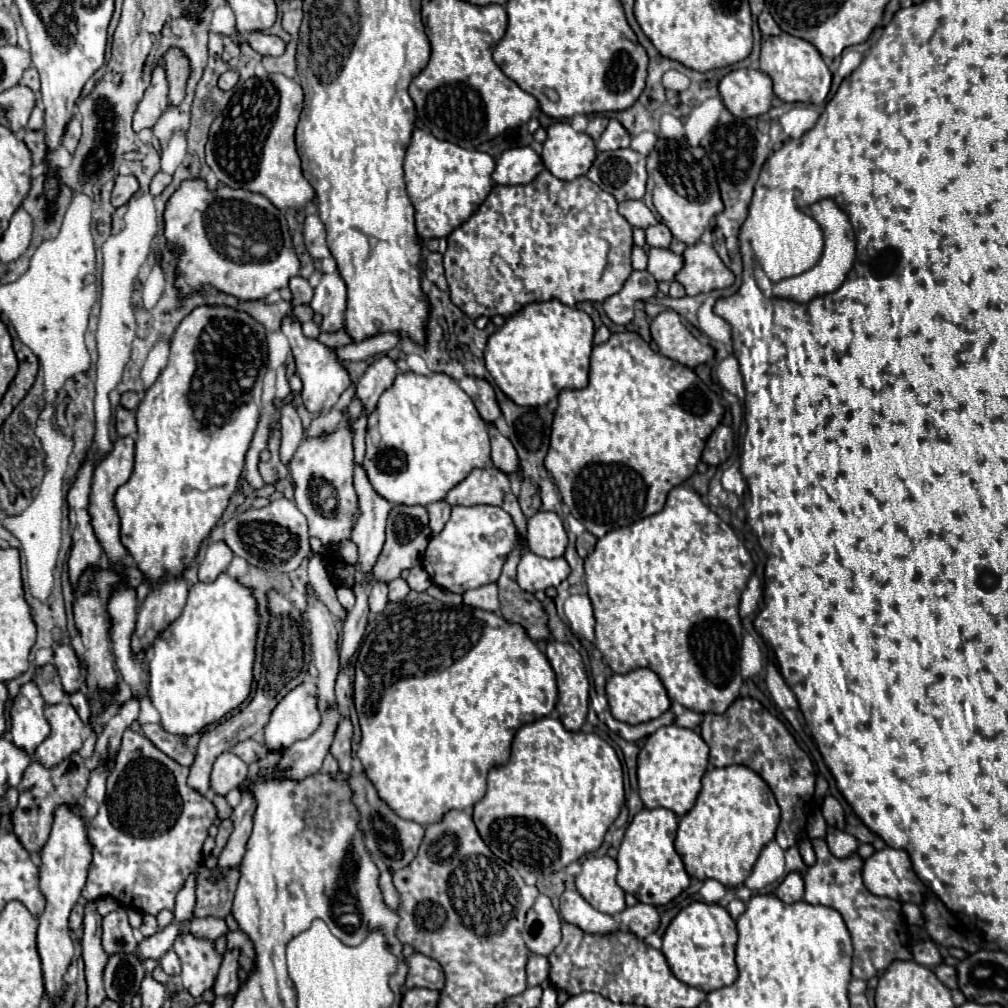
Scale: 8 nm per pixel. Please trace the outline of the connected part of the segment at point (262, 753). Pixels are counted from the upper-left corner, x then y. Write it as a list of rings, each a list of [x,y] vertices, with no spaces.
[[[256,740],[238,742],[238,744],[232,748],[232,752],[234,752],[242,762],[246,762],[246,764],[252,764],[252,762],[256,762],[256,760],[262,760],[262,758],[266,758],[266,754],[268,754],[268,750],[266,750],[262,744],[258,744]]]

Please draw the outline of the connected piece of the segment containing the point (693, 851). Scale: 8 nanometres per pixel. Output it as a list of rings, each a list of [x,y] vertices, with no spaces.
[[[746,766],[710,768],[702,778],[702,790],[694,808],[682,816],[676,832],[676,852],[686,872],[698,880],[718,880],[726,888],[744,884],[762,848],[774,840],[780,808],[768,784]]]

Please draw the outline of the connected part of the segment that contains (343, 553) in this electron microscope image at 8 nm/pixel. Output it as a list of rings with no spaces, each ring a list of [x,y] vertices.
[[[344,542],[340,544],[340,560],[344,560],[346,564],[356,564],[358,562],[358,546],[354,542]]]

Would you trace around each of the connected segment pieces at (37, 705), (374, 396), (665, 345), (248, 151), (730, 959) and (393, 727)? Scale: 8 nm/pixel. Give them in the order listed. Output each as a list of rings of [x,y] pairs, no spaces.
[[[28,682],[20,688],[18,696],[14,698],[10,716],[14,746],[32,756],[38,744],[50,734],[50,724],[44,718],[44,700],[34,682]]]
[[[384,356],[376,360],[372,366],[368,366],[364,376],[358,380],[356,398],[362,402],[362,408],[366,410],[368,416],[378,406],[378,398],[382,396],[382,392],[390,388],[390,384],[394,384],[396,376],[398,376],[396,362]]]
[[[662,312],[650,322],[650,334],[660,354],[694,368],[714,356],[714,348],[700,344],[680,322],[678,312]]]
[[[282,74],[250,78],[234,88],[230,104],[210,126],[206,162],[216,178],[230,188],[246,188],[266,196],[276,208],[300,210],[314,198],[314,188],[304,178],[294,146],[294,130],[304,104],[302,86]]]
[[[692,902],[690,906],[682,908],[680,914],[670,922],[662,942],[662,952],[674,976],[688,986],[712,992],[730,986],[738,978],[738,968],[734,962],[738,930],[728,910],[720,904]]]
[[[432,602],[432,604],[422,604],[416,608],[406,608],[398,614],[384,618],[366,636],[366,640],[360,646],[358,658],[356,658],[354,706],[356,706],[360,728],[362,728],[362,742],[358,748],[358,758],[364,766],[364,774],[378,790],[378,796],[382,796],[382,800],[386,800],[386,804],[390,808],[394,808],[394,812],[398,812],[398,816],[402,816],[404,820],[414,820],[422,826],[436,824],[438,820],[442,820],[442,816],[446,812],[450,812],[450,808],[464,810],[464,808],[474,806],[478,800],[482,800],[482,796],[486,792],[486,776],[494,766],[508,762],[510,744],[512,744],[516,730],[524,722],[534,722],[542,716],[548,716],[554,710],[556,700],[558,700],[558,690],[556,690],[556,678],[554,678],[552,666],[546,660],[546,656],[542,654],[542,650],[538,648],[538,644],[532,642],[520,626],[508,624],[502,616],[496,616],[494,612],[470,608],[464,604],[454,608],[454,606],[446,606],[442,602]]]

